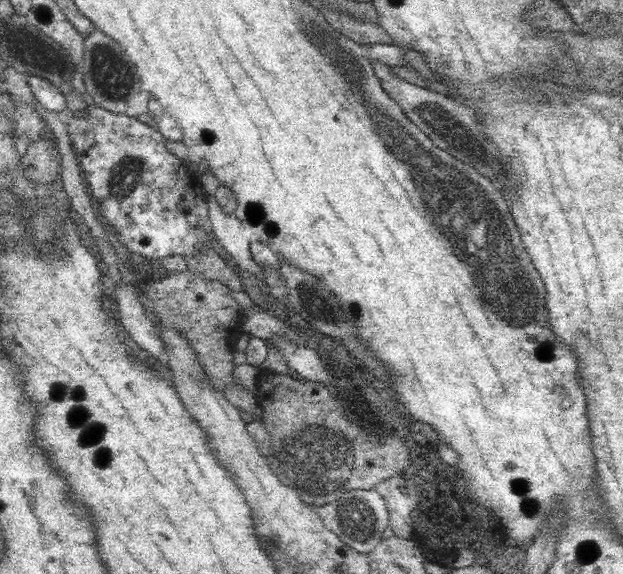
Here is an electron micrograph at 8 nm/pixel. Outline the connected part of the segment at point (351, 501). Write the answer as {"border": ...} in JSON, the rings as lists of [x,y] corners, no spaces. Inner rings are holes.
{"border":[[[351,490],[342,492],[337,501],[322,506],[314,506],[313,510],[321,516],[323,525],[338,535],[347,546],[362,554],[373,551],[373,547],[382,539],[382,533],[390,525],[390,516],[384,499],[375,490]]]}

